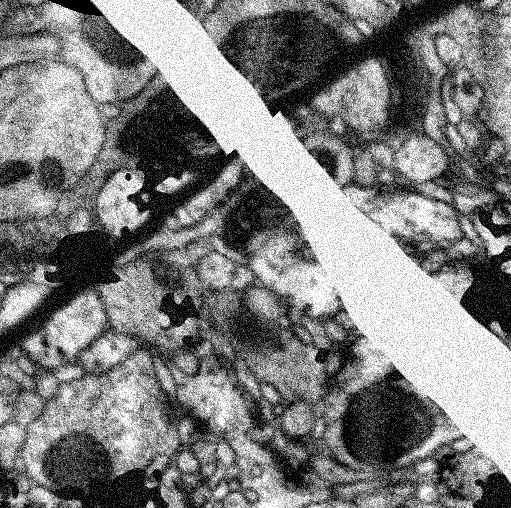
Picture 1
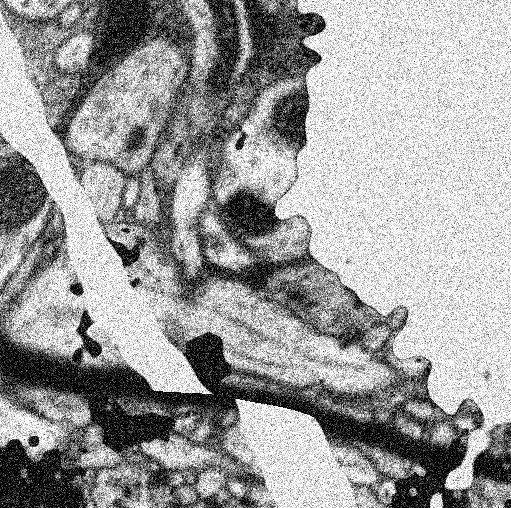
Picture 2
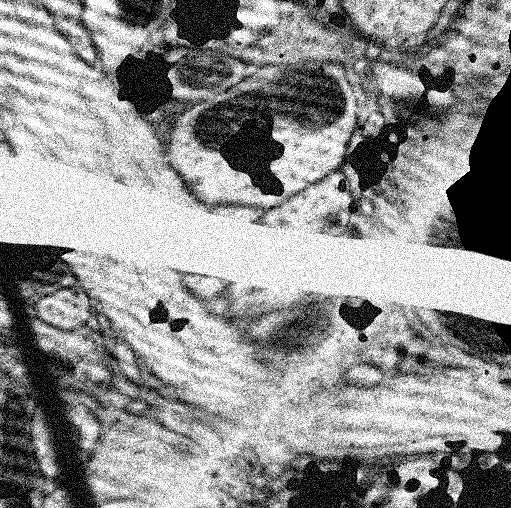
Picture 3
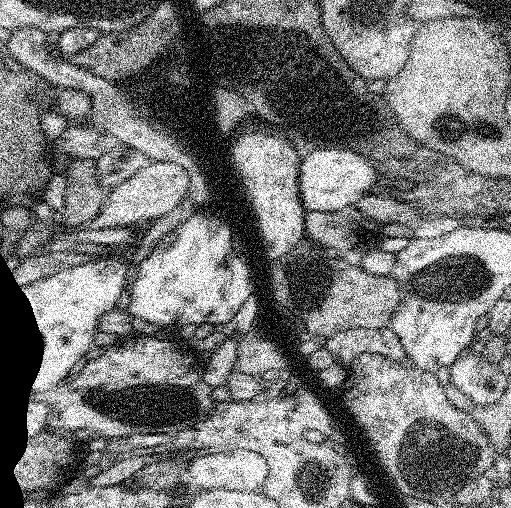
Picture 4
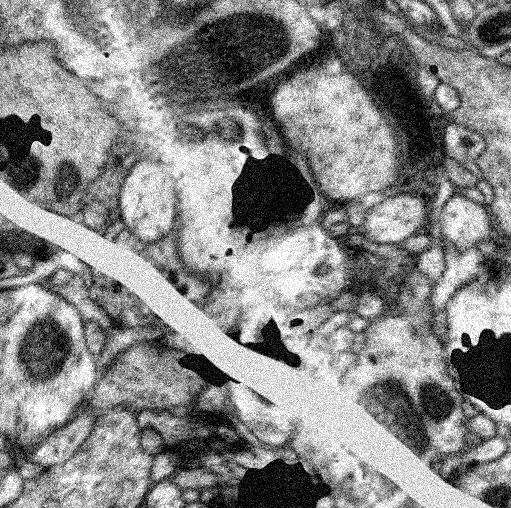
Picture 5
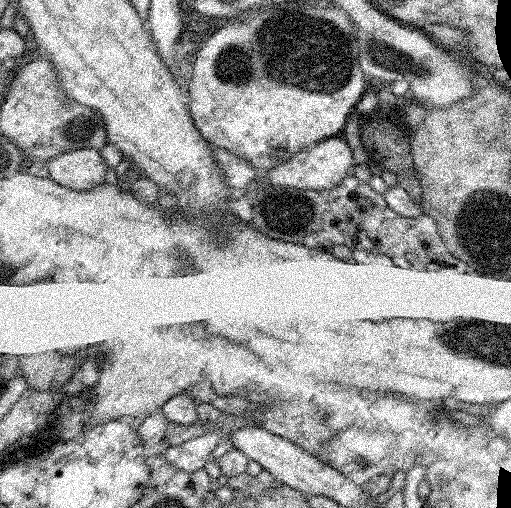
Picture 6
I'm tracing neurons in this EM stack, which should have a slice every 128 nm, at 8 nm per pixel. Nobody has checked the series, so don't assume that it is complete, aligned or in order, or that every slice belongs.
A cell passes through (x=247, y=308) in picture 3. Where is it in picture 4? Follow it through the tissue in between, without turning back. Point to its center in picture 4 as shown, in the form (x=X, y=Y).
(x=329, y=182)

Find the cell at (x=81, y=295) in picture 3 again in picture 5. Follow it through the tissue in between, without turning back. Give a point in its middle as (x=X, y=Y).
(x=394, y=219)

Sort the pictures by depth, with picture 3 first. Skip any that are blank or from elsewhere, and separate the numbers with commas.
3, 6, 2, 5, 1, 4

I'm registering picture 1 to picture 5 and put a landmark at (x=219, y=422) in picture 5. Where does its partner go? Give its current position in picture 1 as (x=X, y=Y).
(x=229, y=383)

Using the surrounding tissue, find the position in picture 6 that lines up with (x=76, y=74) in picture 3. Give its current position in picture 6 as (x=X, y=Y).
(x=124, y=7)

